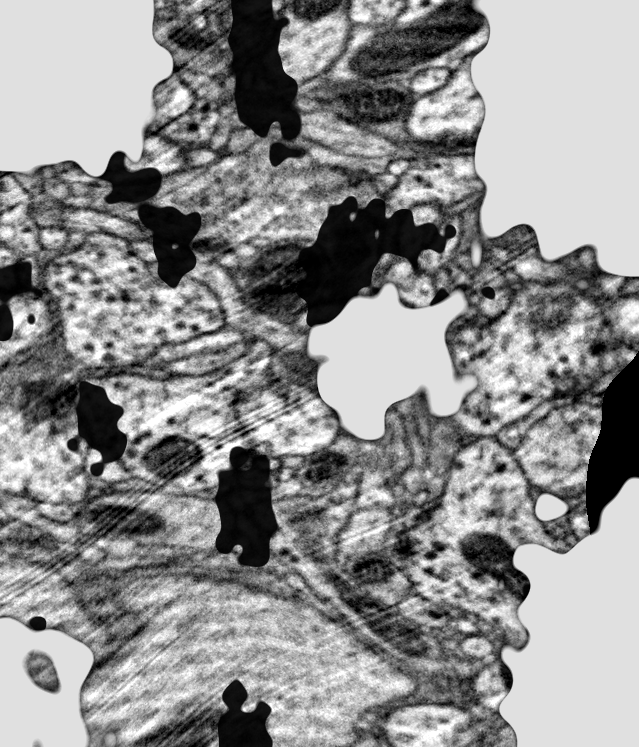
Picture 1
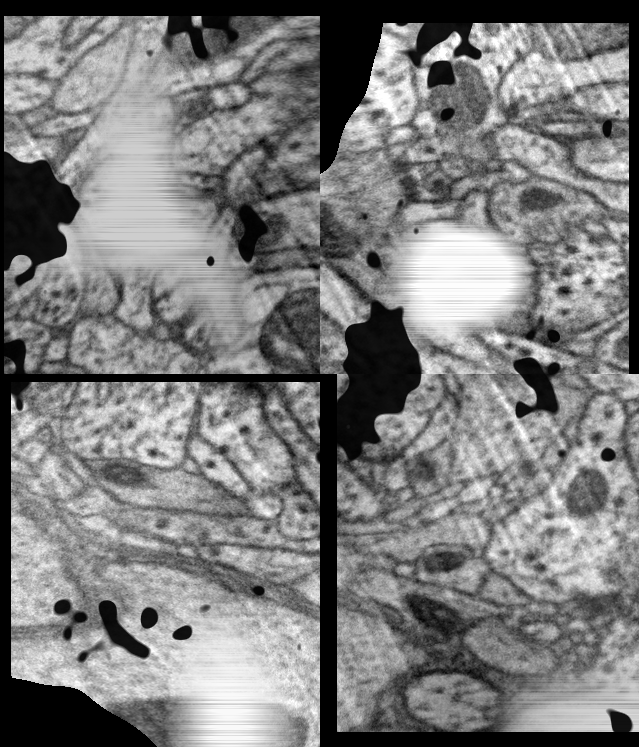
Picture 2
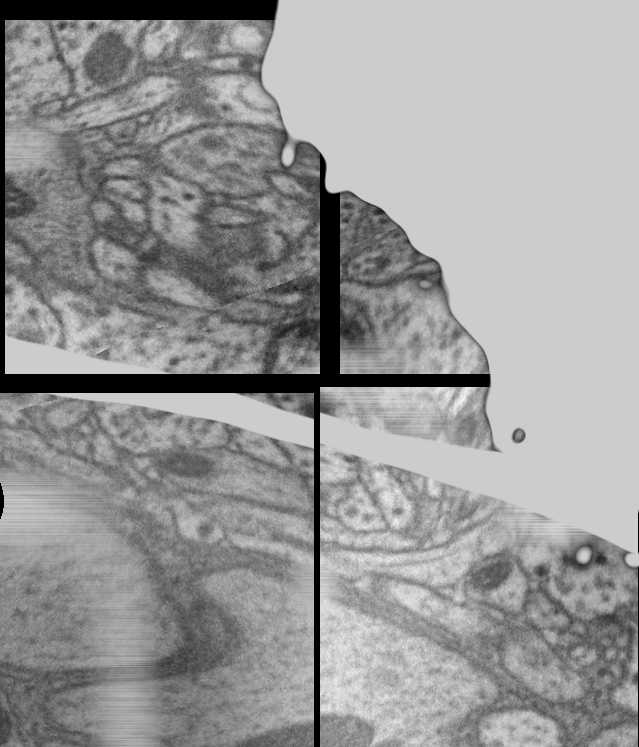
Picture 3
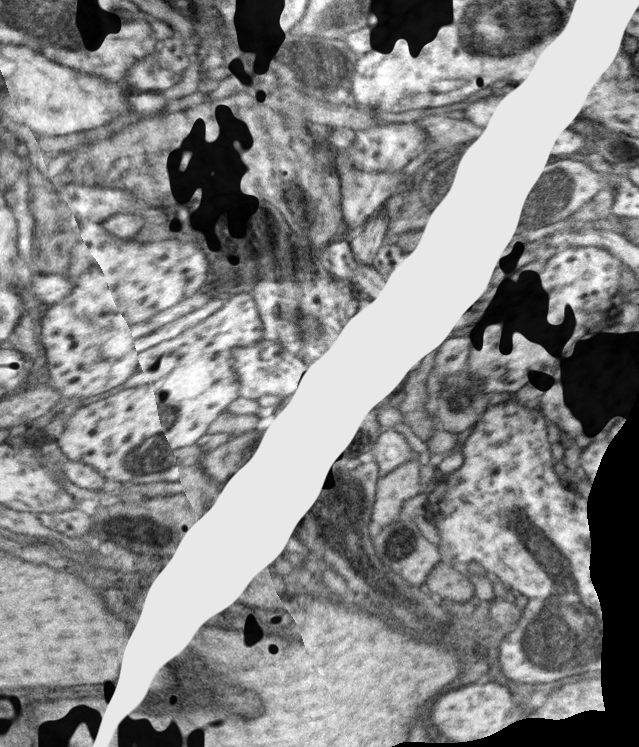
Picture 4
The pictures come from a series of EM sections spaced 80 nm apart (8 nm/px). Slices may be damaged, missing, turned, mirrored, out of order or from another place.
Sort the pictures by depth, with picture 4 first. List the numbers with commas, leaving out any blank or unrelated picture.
4, 1, 3, 2

